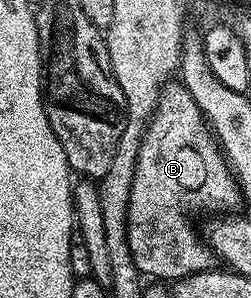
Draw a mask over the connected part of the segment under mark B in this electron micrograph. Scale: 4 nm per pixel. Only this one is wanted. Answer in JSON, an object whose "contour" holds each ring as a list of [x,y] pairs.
{"contour":[[[180,84],[166,85],[160,91],[157,109],[148,119],[141,135],[141,143],[137,148],[137,161],[134,164],[134,176],[131,180],[129,196],[129,243],[131,256],[140,268],[142,275],[153,280],[176,280],[189,274],[197,274],[200,270],[210,269],[214,265],[215,254],[203,239],[197,235],[193,222],[189,219],[192,210],[209,210],[213,206],[213,198],[221,198],[225,194],[225,177],[231,174],[226,155],[215,137],[205,114],[191,96],[191,92]]]}

